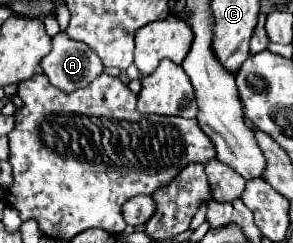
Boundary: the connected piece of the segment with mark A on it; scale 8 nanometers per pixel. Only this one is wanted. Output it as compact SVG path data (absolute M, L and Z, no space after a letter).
M59 32L51 40L51 52L43 56L41 68L49 82L65 92L85 88L101 72L103 64L83 42L71 40L65 32Z

